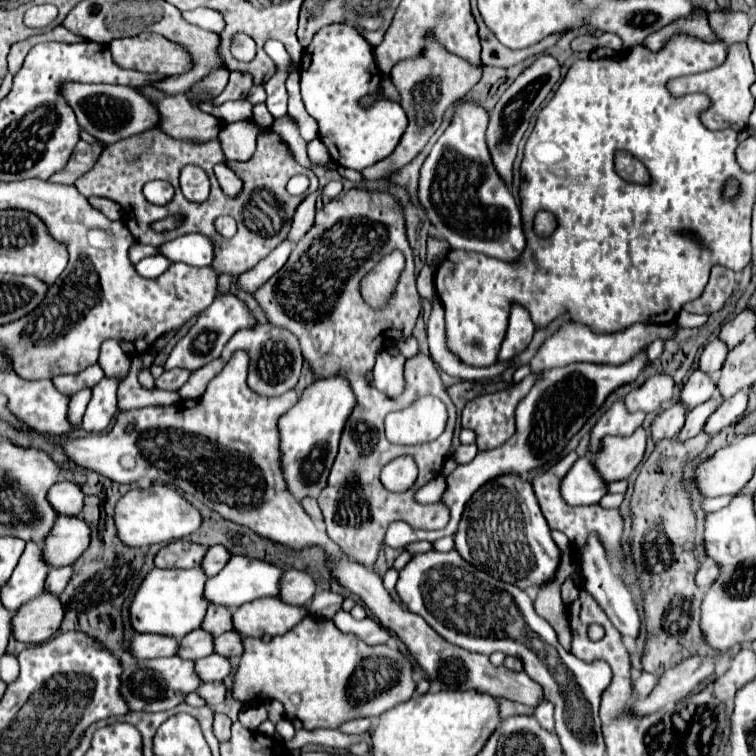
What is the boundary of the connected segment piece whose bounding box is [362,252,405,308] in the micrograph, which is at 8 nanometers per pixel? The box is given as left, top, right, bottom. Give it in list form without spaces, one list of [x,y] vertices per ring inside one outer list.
[[[392,252],[362,280],[362,296],[368,300],[368,304],[372,304],[372,308],[380,308],[384,300],[388,300],[404,264],[402,254]]]

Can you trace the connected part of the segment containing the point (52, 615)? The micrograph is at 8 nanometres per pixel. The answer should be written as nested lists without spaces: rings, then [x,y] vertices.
[[[44,592],[16,610],[12,616],[12,634],[22,644],[40,644],[58,632],[62,618],[64,610],[58,596]]]

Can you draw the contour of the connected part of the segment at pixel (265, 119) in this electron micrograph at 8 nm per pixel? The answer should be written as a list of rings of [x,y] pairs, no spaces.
[[[256,104],[256,106],[252,108],[252,120],[254,120],[256,124],[260,124],[262,128],[270,128],[272,122],[274,122],[274,118],[272,118],[272,114],[268,112],[266,104]]]

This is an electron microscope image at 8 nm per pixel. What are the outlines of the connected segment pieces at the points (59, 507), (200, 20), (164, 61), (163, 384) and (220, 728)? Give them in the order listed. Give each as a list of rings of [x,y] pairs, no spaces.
[[[68,480],[56,482],[48,490],[46,498],[48,498],[48,504],[62,516],[78,516],[84,502],[84,494],[80,492],[80,486]]]
[[[196,8],[196,10],[190,10],[190,12],[184,12],[182,14],[188,22],[196,24],[196,26],[202,26],[206,30],[212,30],[212,32],[222,32],[224,28],[224,18],[220,12],[216,10],[210,10],[210,8]]]
[[[138,34],[134,38],[118,38],[112,40],[110,52],[116,64],[144,72],[190,72],[194,66],[190,52],[164,36]]]
[[[164,370],[164,374],[160,378],[156,378],[156,388],[158,390],[178,390],[186,380],[188,380],[190,372],[188,370]]]
[[[216,714],[214,716],[214,724],[212,724],[212,730],[214,730],[214,736],[218,738],[218,742],[226,742],[230,740],[230,718],[226,714]]]

